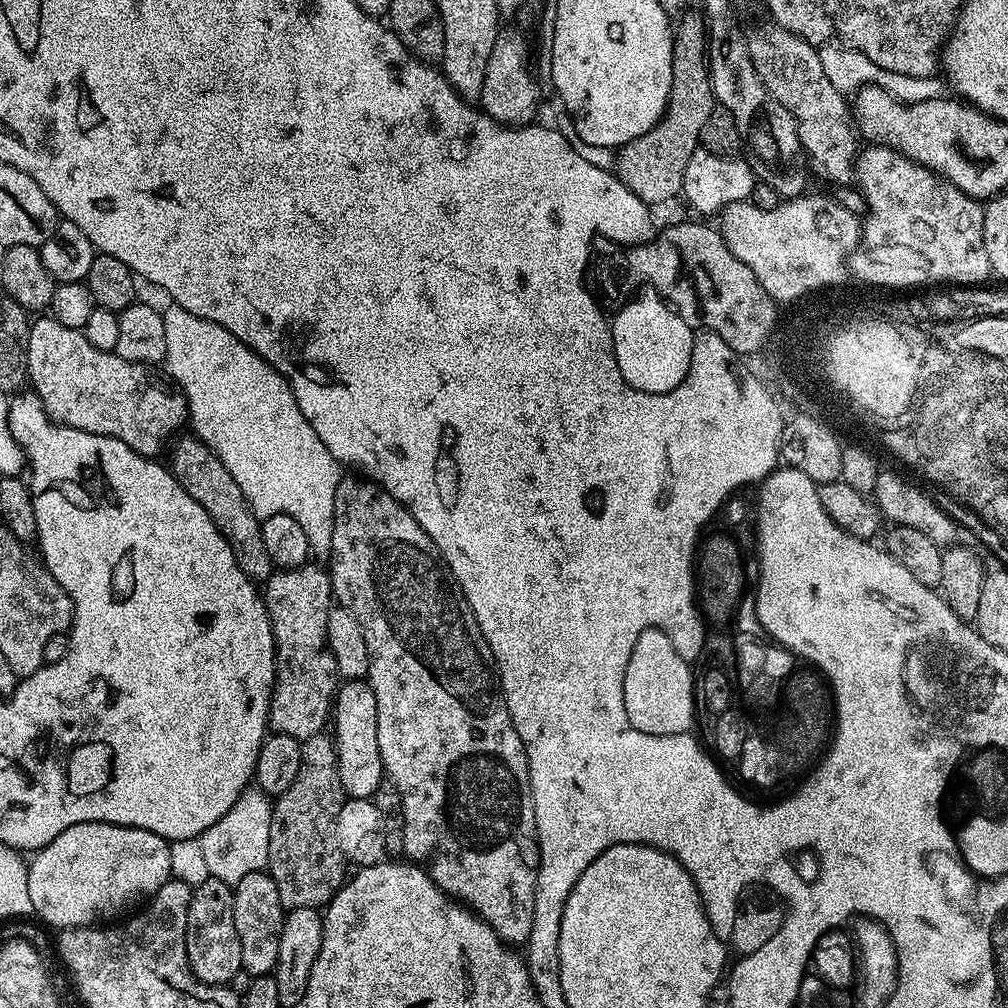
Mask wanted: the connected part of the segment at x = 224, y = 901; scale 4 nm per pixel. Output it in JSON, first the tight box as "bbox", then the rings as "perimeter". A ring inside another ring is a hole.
{"bbox":[186,879,242,985],"perimeter":[[[206,879],[193,887],[186,926],[186,954],[192,973],[204,984],[231,985],[232,979],[242,972],[242,942],[238,942],[238,930],[234,930],[234,898],[232,888],[221,880]]]}

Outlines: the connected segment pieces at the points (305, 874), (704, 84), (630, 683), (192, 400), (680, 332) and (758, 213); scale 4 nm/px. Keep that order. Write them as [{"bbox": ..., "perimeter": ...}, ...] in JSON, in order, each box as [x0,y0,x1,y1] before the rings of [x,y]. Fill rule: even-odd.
[{"bbox":[266,731,346,909],"perimeter":[[[323,731],[301,740],[298,774],[286,791],[275,797],[270,818],[266,871],[274,878],[285,909],[323,909],[344,885],[346,859],[338,848],[335,823],[345,799],[342,778],[338,778],[335,739]]]},{"bbox":[616,20,717,206],"perimeter":[[[696,20],[675,21],[672,38],[672,85],[664,117],[649,132],[634,138],[634,142],[625,144],[616,152],[616,175],[649,206],[664,204],[681,195],[686,162],[690,162],[690,154],[694,154],[694,150],[700,147],[702,125],[710,115],[710,110],[717,107],[708,73],[710,32],[701,21],[700,24]]]},{"bbox":[620,624,696,740],"perimeter":[[[650,624],[646,636],[647,639],[656,640],[652,644],[652,688],[636,688],[636,664],[633,658],[625,658],[624,669],[620,672],[620,709],[624,724],[631,732],[636,732],[636,736],[648,736],[648,740],[669,740],[688,736],[696,725],[696,686],[692,682],[692,668],[686,658],[680,657],[678,650],[674,650],[672,636],[661,624]]]},{"bbox":[162,303,342,557],"perimeter":[[[169,303],[167,307],[168,309],[165,307],[162,312],[166,326],[166,354],[163,363],[168,364],[169,373],[167,372],[167,375],[174,381],[175,387],[184,393],[184,398],[188,402],[191,431],[219,458],[222,466],[226,466],[226,470],[230,470],[234,482],[238,482],[242,494],[246,494],[246,502],[250,502],[250,510],[254,510],[254,514],[259,516],[261,521],[274,514],[290,514],[294,518],[298,518],[298,526],[302,526],[302,531],[306,534],[306,542],[311,555],[313,557],[331,557],[332,543],[334,542],[334,494],[342,479],[342,465],[336,461],[334,454],[330,454],[330,450],[326,450],[326,446],[322,446],[322,438],[318,438],[318,434],[314,434],[314,426],[310,426],[310,422],[302,414],[302,410],[298,410],[298,402],[294,398],[292,387],[288,385],[287,378],[280,372],[275,372],[254,349],[247,348],[241,340],[234,338],[234,334],[230,334],[230,330],[226,330],[206,318],[198,318],[198,314],[190,314],[190,310],[182,310],[174,303]]]},{"bbox":[610,288,695,393],"perimeter":[[[652,288],[645,289],[634,300],[626,303],[619,310],[616,318],[613,317],[610,324],[612,349],[618,362],[619,373],[631,388],[644,393],[668,393],[676,389],[689,372],[695,333],[685,320],[673,311],[671,305],[662,299],[659,292]]]},{"bbox":[718,195,860,302],"perimeter":[[[808,195],[781,199],[774,210],[762,210],[748,200],[730,202],[718,216],[718,231],[730,254],[754,270],[754,278],[777,302],[791,302],[804,288],[836,280],[841,275],[841,257],[860,243],[859,215],[847,212],[828,196]]]}]

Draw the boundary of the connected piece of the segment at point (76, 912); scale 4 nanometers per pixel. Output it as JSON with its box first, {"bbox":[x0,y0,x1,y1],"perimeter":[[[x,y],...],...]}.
{"bbox":[28,824,171,930],"perimeter":[[[75,824],[62,830],[54,842],[31,857],[28,866],[30,902],[33,913],[53,924],[56,930],[86,928],[97,922],[115,921],[119,912],[143,905],[171,876],[171,843],[158,834],[127,828],[124,824]]]}

